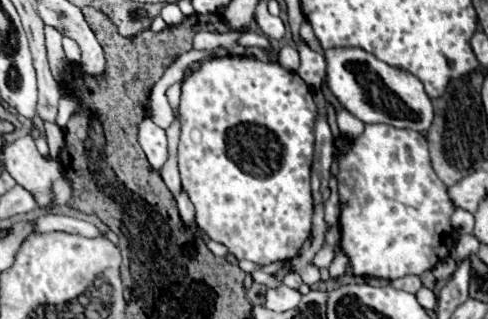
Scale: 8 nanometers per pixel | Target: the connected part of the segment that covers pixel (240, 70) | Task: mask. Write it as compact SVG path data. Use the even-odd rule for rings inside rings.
M227 55L227 57L215 57L209 59L197 73L187 77L183 81L181 91L181 137L179 137L179 171L181 171L181 183L187 191L191 203L195 205L199 227L213 239L223 245L227 245L229 253L233 253L237 259L247 259L259 265L269 265L273 261L285 261L299 253L301 245L311 235L311 217L313 217L313 199L309 189L309 173L313 163L313 145L315 145L315 127L317 121L317 105L313 101L313 93L307 87L307 83L295 73L283 69L275 61L259 61L255 57L245 55Z

